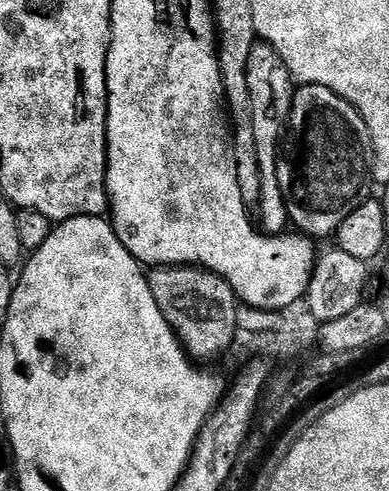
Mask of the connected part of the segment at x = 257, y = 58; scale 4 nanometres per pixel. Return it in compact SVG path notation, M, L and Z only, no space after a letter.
M257 43L251 51L247 64L247 82L251 93L252 122L255 127L255 144L258 147L262 179L259 225L266 234L281 235L288 230L285 228L290 228L291 222L289 209L285 205L285 196L277 178L279 172L277 152L281 149L281 136L287 133L287 126L293 116L295 82L291 71L287 71L287 63L279 59L279 51L264 43Z

